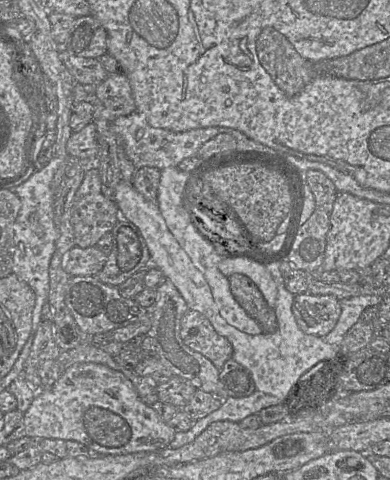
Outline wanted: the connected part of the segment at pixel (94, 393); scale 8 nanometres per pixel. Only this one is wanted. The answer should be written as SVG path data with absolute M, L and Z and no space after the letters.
M96 363L74 364L51 388L42 387L23 418L25 436L77 441L101 455L160 451L168 448L175 436L173 428L140 400L125 375Z

